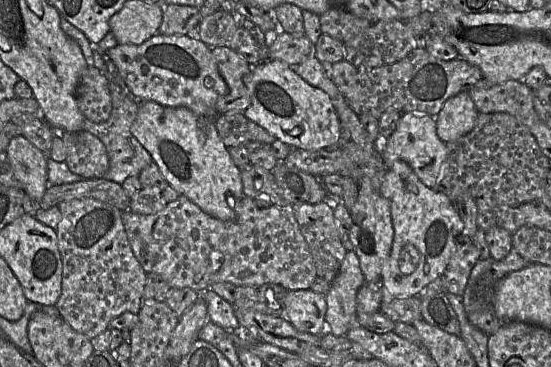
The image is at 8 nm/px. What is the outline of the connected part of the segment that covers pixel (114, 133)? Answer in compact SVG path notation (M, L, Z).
M93 46L93 50L94 66L98 68L109 80L112 109L108 120L103 123L94 123L85 118L84 122L86 123L87 128L83 129L98 137L107 150L109 157L109 169L105 174L104 179L122 185L124 180L130 176L139 177L140 172L150 165L153 162L153 159L149 152L131 133L131 126L133 125L138 113L139 100L134 99L134 96L130 93L128 88L123 88L117 81L114 81L109 73L105 55L97 52L95 46Z

